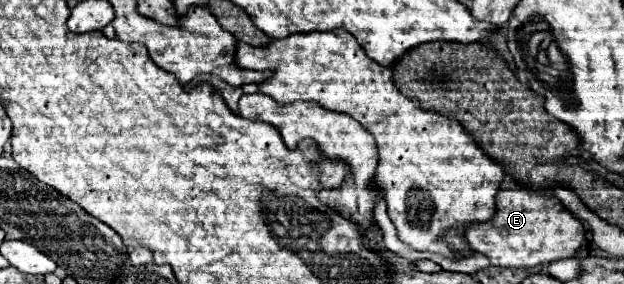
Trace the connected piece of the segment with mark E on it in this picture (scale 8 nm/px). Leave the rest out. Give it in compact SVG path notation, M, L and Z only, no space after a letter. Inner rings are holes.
M500 191L496 195L496 213L486 223L466 225L464 237L456 229L448 229L446 245L456 259L470 257L472 251L486 255L498 267L536 267L558 259L572 257L584 243L584 225L554 195L530 191ZM470 247L472 251L470 251Z

